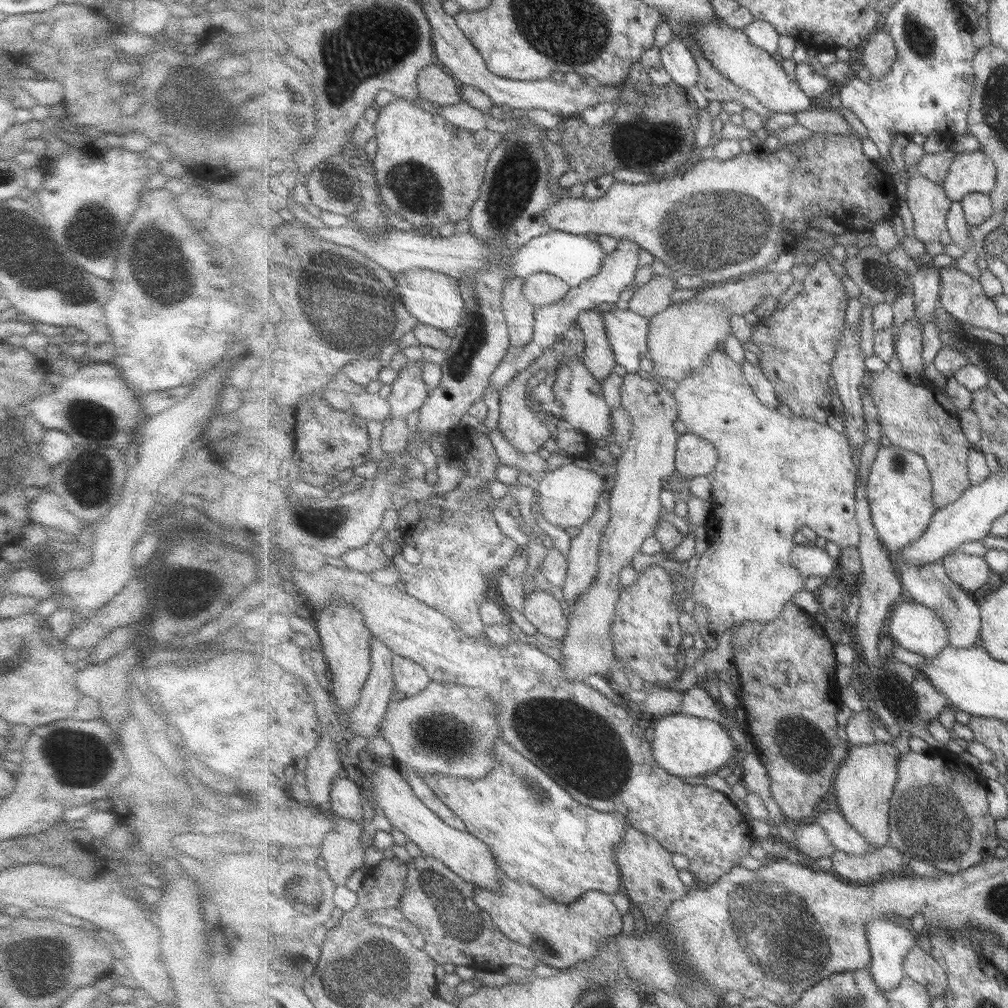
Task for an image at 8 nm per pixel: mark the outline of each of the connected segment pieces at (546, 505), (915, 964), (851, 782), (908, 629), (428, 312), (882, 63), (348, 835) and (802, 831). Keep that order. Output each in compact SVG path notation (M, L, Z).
M573 463L561 465L540 477L539 502L543 517L561 529L580 528L596 513L605 489L605 474L592 469L579 468Z
M919 945L910 950L904 962L904 969L906 976L922 984L933 1000L939 996L944 997L947 989L950 988L946 969L931 953L923 950Z
M885 743L852 746L848 761L834 780L837 810L873 845L874 850L883 848L889 842L889 812L899 776L899 759L901 752Z
M913 600L898 603L887 625L898 645L925 659L935 658L948 647L946 623L923 603Z
M429 270L410 271L397 275L394 279L397 281L403 303L420 323L447 331L461 326L465 320L466 306L458 280Z
M883 27L868 40L863 49L863 63L873 77L887 74L898 57L898 48L893 37Z
M337 820L337 827L326 835L321 853L334 886L343 886L355 870L363 868L365 849L361 844L362 822Z
M813 823L806 826L795 826L793 829L793 842L790 846L796 848L800 853L811 858L825 858L833 856L838 850L828 839L825 829Z

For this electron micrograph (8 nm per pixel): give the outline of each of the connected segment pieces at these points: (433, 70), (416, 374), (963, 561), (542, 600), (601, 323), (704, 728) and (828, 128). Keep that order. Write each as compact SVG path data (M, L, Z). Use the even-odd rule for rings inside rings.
M437 62L420 72L418 85L421 98L441 107L462 101L459 82Z
M423 360L409 362L391 384L392 392L387 400L392 406L391 418L405 417L420 409L429 398L430 389L423 382Z
M951 553L944 558L942 565L955 584L969 592L981 588L991 574L991 567L984 556Z
M534 590L528 595L524 616L550 641L563 640L567 636L569 622L561 602L547 590Z
M586 310L581 313L579 324L584 336L583 364L602 383L617 364L615 353L607 338L606 322L602 312Z
M674 713L663 717L654 727L651 739L655 761L679 778L704 777L727 764L735 752L736 743L719 722Z
M818 104L806 111L796 112L794 118L798 124L813 133L833 133L848 135L852 129L849 122L841 116L838 109L830 109Z

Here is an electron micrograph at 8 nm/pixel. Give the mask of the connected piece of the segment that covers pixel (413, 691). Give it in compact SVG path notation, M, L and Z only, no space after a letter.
M395 655L393 662L395 693L400 697L420 694L430 684L427 670L420 664L401 655Z

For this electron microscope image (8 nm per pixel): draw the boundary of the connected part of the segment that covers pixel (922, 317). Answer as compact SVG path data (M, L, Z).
M923 267L911 277L911 280L917 318L925 326L931 325L940 303L942 281L939 269Z

